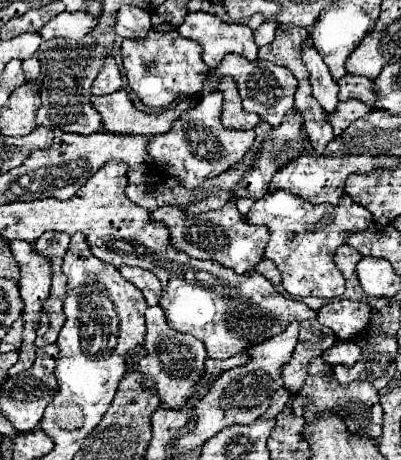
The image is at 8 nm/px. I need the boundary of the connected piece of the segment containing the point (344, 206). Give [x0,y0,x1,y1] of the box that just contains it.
[247,191,373,297]

